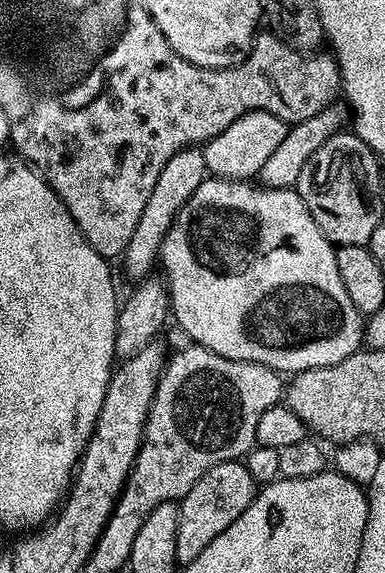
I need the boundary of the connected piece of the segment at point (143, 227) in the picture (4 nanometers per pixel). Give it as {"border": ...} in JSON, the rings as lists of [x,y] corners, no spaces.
{"border":[[[202,147],[183,148],[169,162],[165,162],[165,170],[157,177],[157,186],[153,186],[153,194],[149,194],[149,202],[145,202],[145,210],[141,210],[141,218],[137,218],[137,230],[133,230],[133,238],[129,238],[129,246],[125,246],[121,263],[138,282],[152,275],[151,267],[156,267],[159,258],[159,247],[163,244],[169,226],[175,221],[175,215],[193,198],[197,186],[208,179],[209,173],[205,166]]]}

